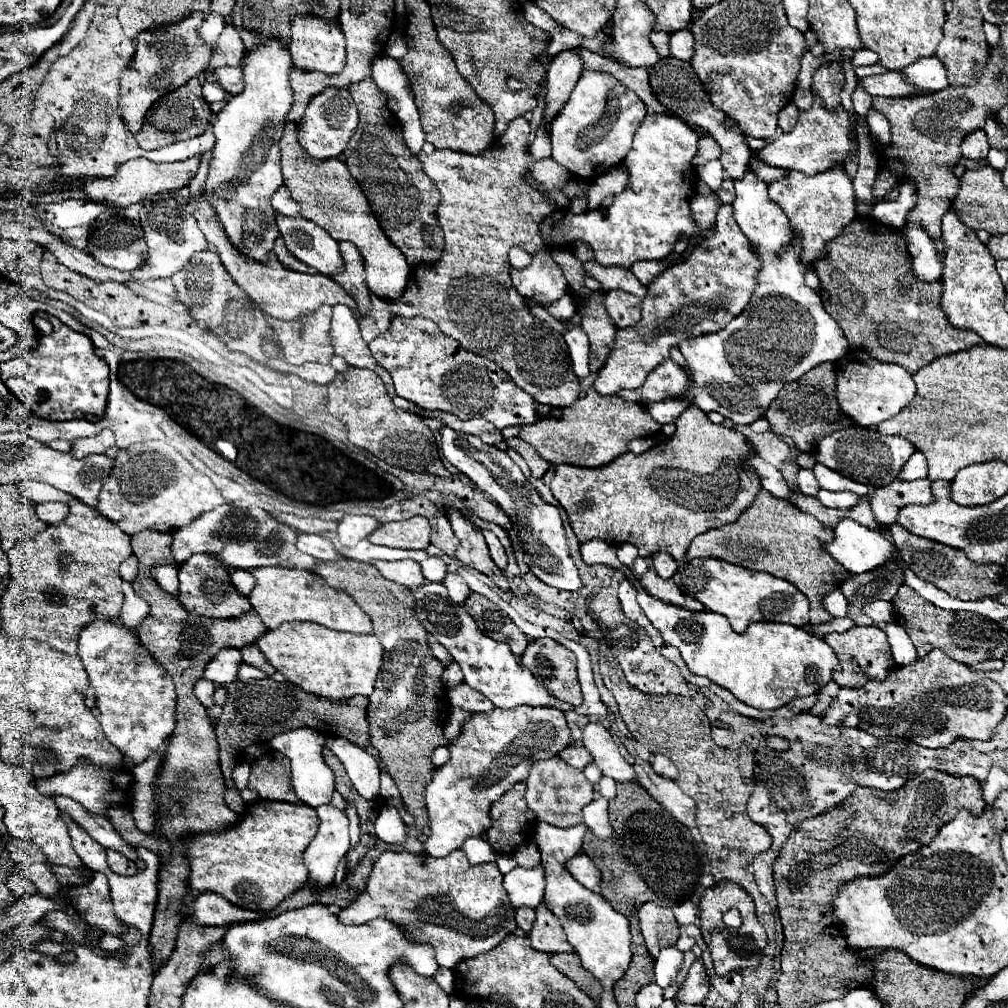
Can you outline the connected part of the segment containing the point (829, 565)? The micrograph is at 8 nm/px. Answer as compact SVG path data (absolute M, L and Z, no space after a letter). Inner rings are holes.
M761 489L753 501L753 505L741 513L741 517L735 523L729 523L719 529L711 529L707 533L697 535L691 541L691 547L687 551L689 559L695 557L717 557L735 565L743 565L753 571L765 571L775 577L781 577L789 583L793 583L797 589L801 589L809 601L811 601L811 623L821 625L831 619L835 619L825 607L823 597L831 591L835 591L841 581L847 581L851 577L849 571L843 569L825 549L825 543L831 543L835 539L833 529L823 527L817 517L799 511L793 503L785 499L773 499L769 491ZM835 575L841 575L837 579Z

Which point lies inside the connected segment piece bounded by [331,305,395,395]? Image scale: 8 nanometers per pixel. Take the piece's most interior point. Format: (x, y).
(345, 337)

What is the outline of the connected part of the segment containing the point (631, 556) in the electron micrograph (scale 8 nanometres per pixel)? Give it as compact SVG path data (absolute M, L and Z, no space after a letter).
M621 543L621 545L617 547L617 557L619 557L619 561L621 561L623 565L631 567L633 561L635 561L635 557L637 557L637 547L631 545L631 543Z

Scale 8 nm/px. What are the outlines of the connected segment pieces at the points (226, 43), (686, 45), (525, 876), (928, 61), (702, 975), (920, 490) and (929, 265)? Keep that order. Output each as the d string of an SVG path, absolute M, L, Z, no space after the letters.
M229 21L225 23L225 29L223 29L221 37L219 37L219 51L223 53L227 65L241 65L245 45L243 45L243 41L239 37L239 31Z
M683 29L683 31L675 31L675 33L671 33L669 47L671 47L671 55L676 59L690 61L694 53L693 45L694 37L691 35L689 29Z
M537 865L533 869L515 867L511 873L503 879L505 891L509 893L509 899L513 907L529 905L539 907L543 901L543 889L545 889L545 867Z
M935 55L919 59L911 67L905 67L903 73L909 79L909 83L913 83L915 87L921 87L923 91L929 91L929 93L949 87L947 69Z
M697 959L691 965L691 969L689 969L685 981L683 981L683 985L679 987L677 1001L679 1003L697 1005L697 1003L701 1003L707 997L707 993L709 993L709 979L707 979L705 967L703 967L703 961Z
M895 479L889 485L877 487L869 495L873 519L881 525L895 523L897 511L905 505L911 505L911 503L927 505L931 501L933 501L933 495L931 495L931 481L929 479L919 479L919 481Z
M905 225L903 237L911 253L911 269L919 281L933 283L941 279L941 253L937 251L933 239L917 225Z

